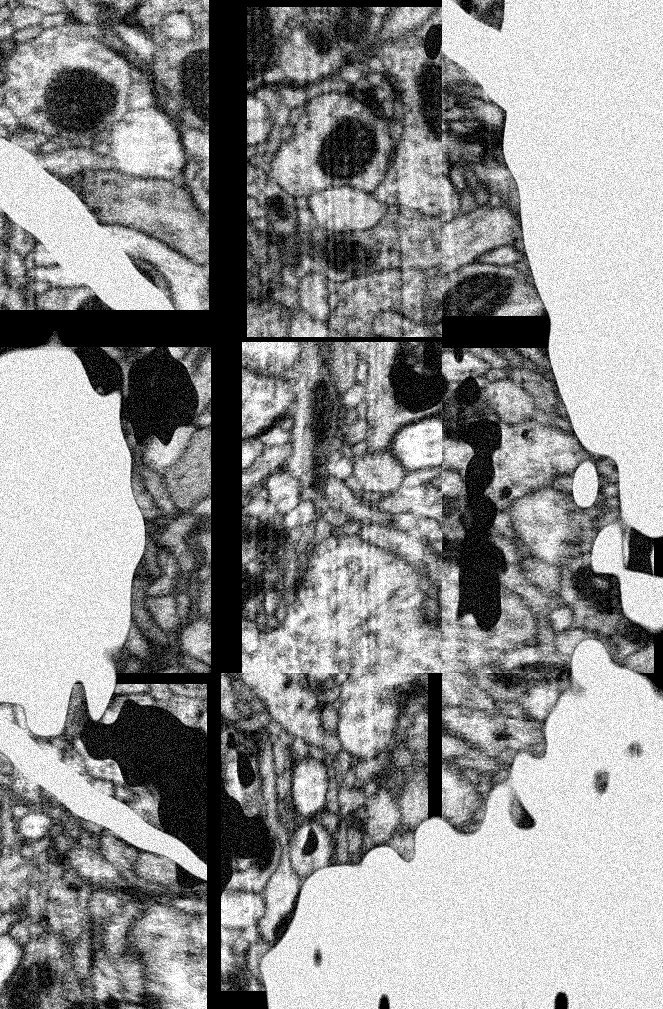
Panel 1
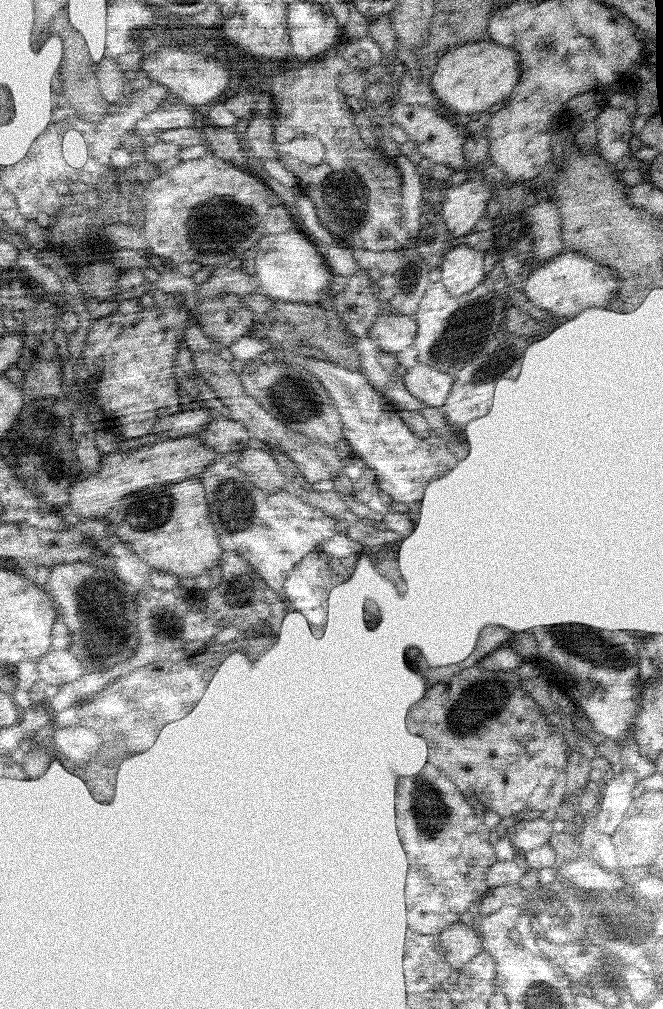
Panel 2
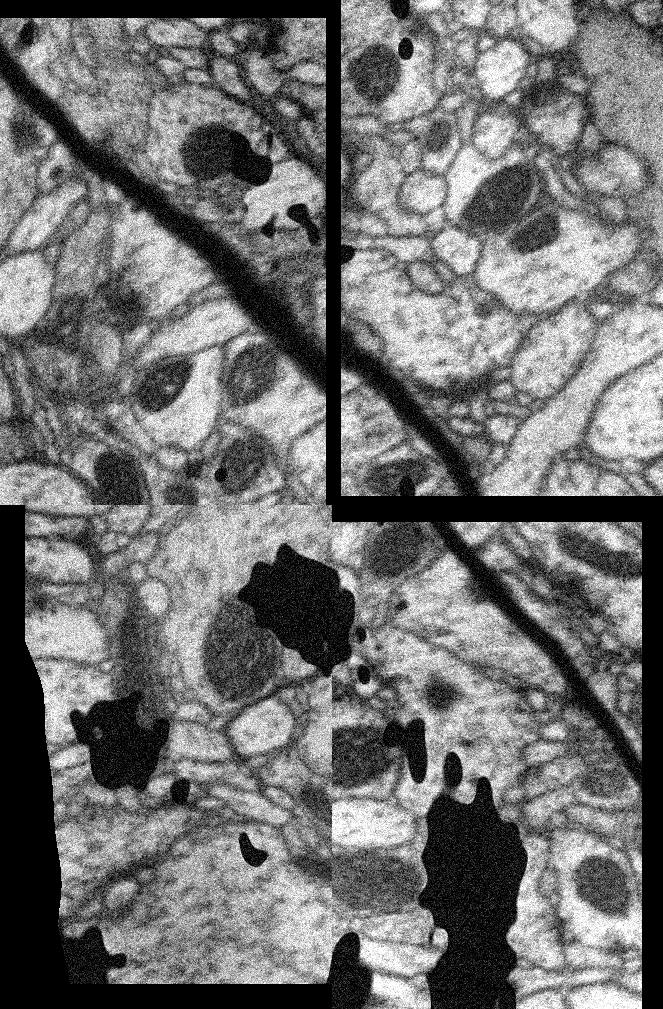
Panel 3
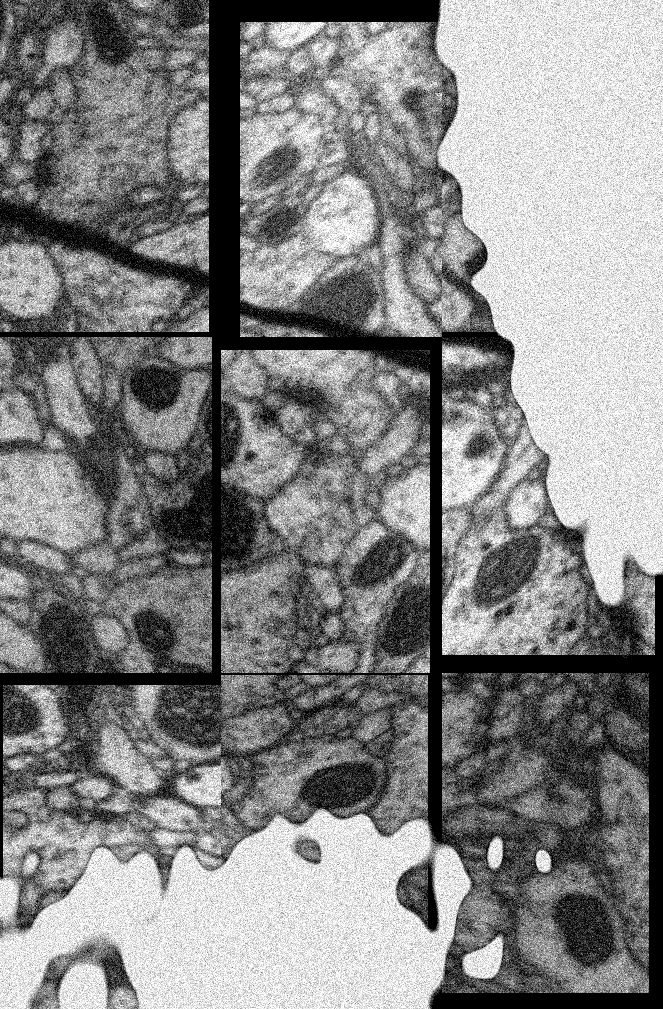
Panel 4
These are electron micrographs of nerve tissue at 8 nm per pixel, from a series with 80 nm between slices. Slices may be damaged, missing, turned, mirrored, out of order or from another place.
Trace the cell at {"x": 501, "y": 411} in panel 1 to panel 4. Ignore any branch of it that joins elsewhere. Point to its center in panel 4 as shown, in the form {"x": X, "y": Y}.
{"x": 242, "y": 376}

